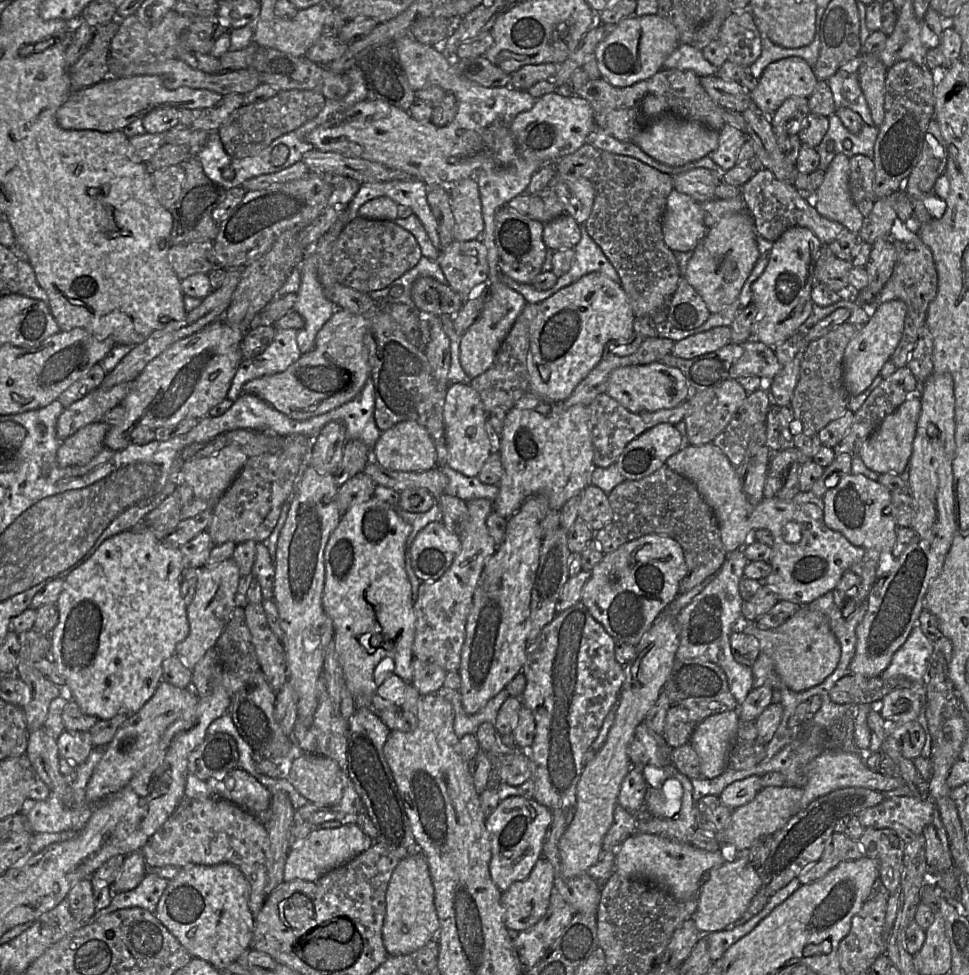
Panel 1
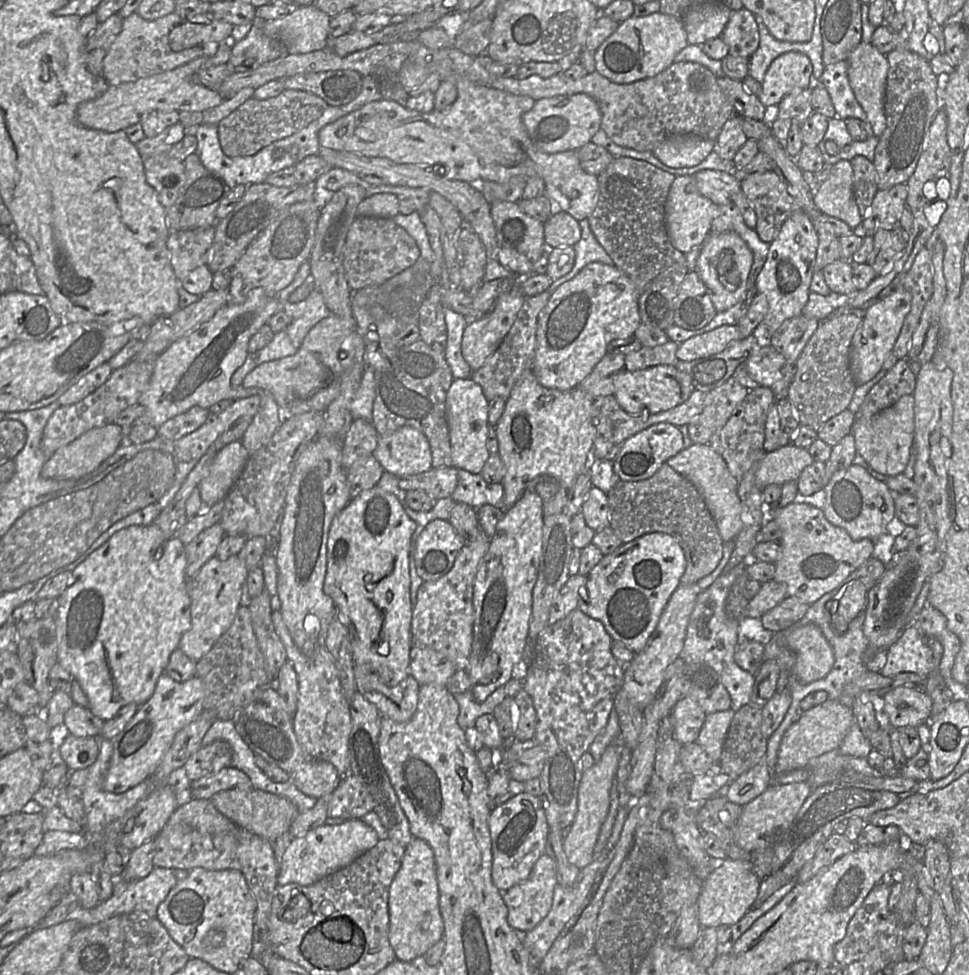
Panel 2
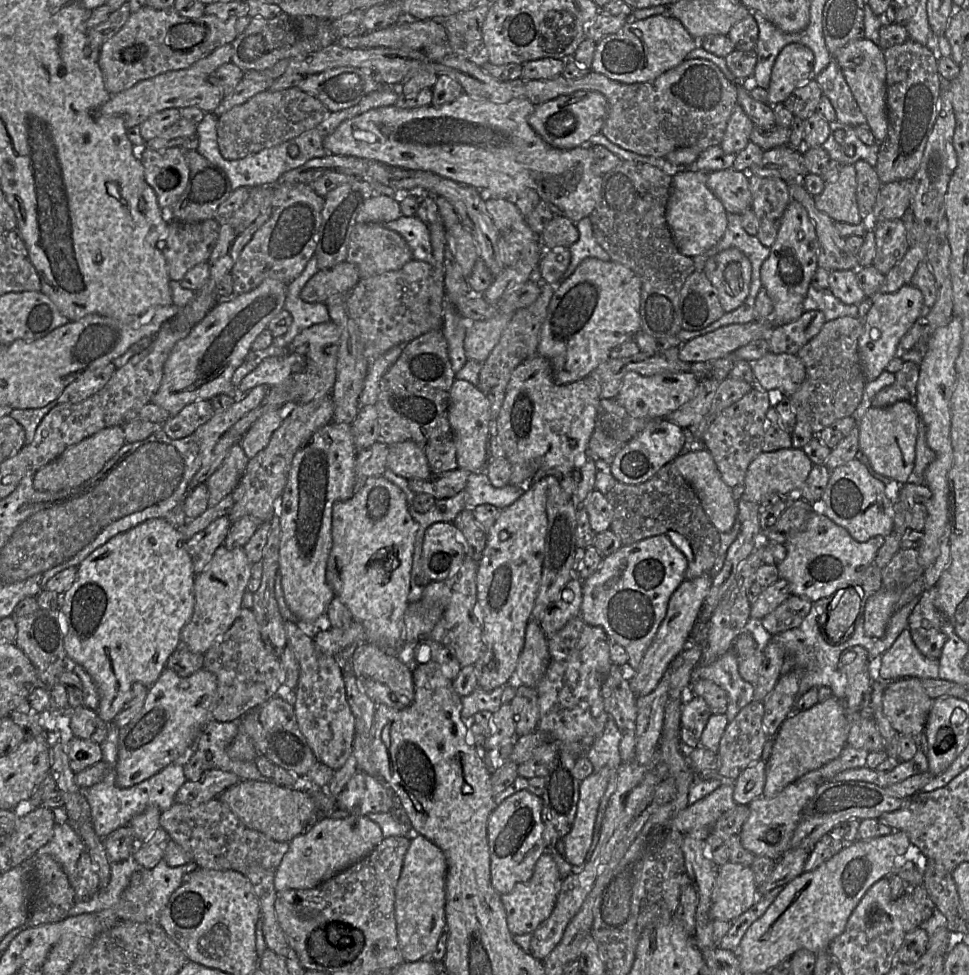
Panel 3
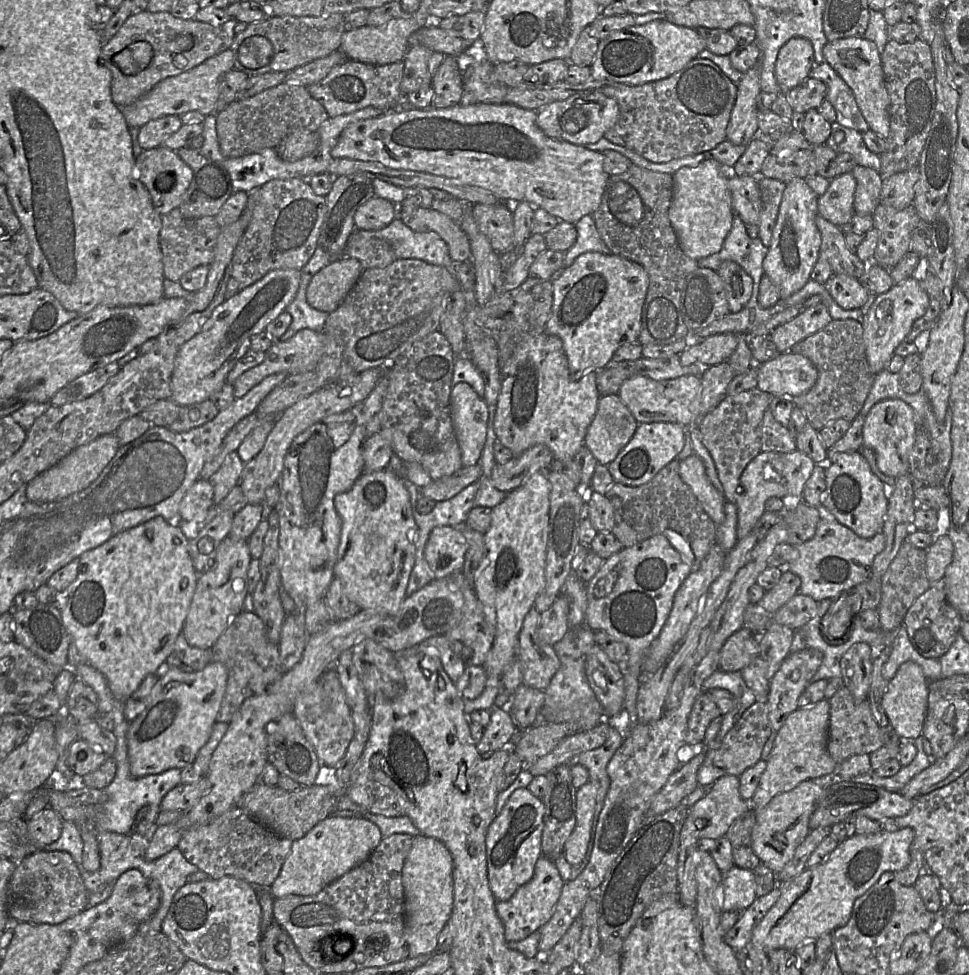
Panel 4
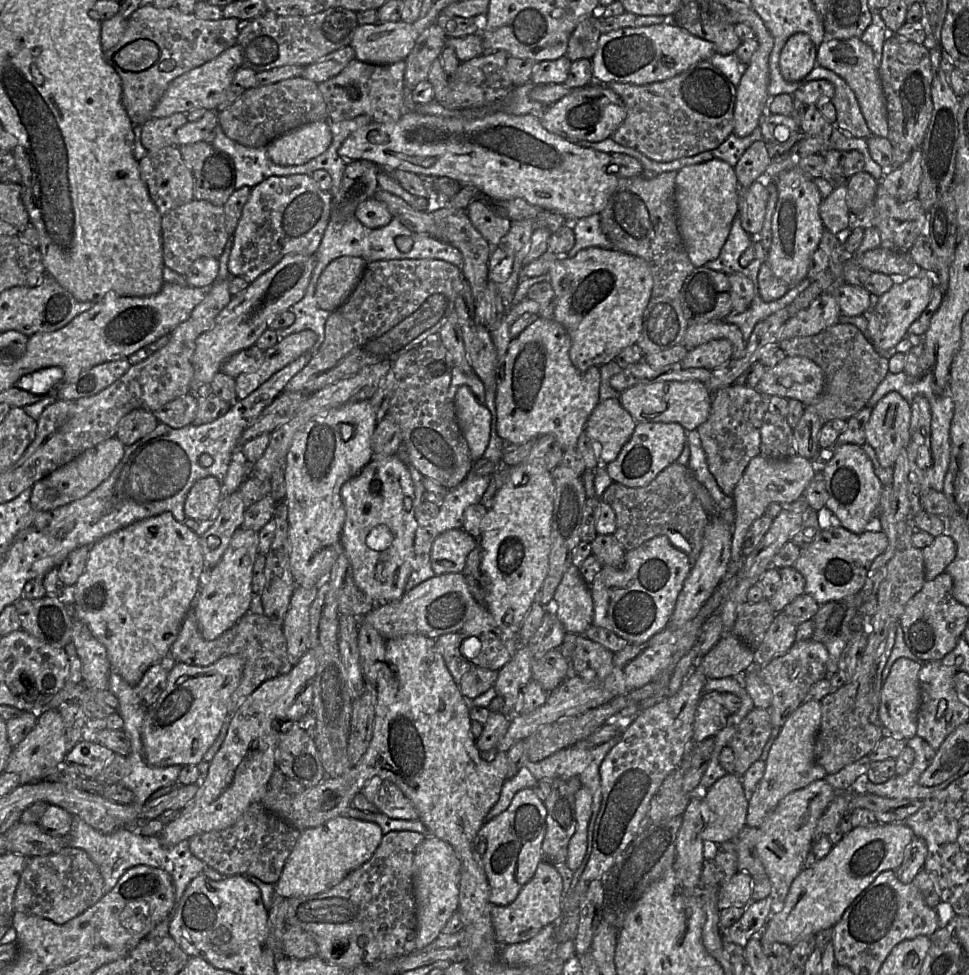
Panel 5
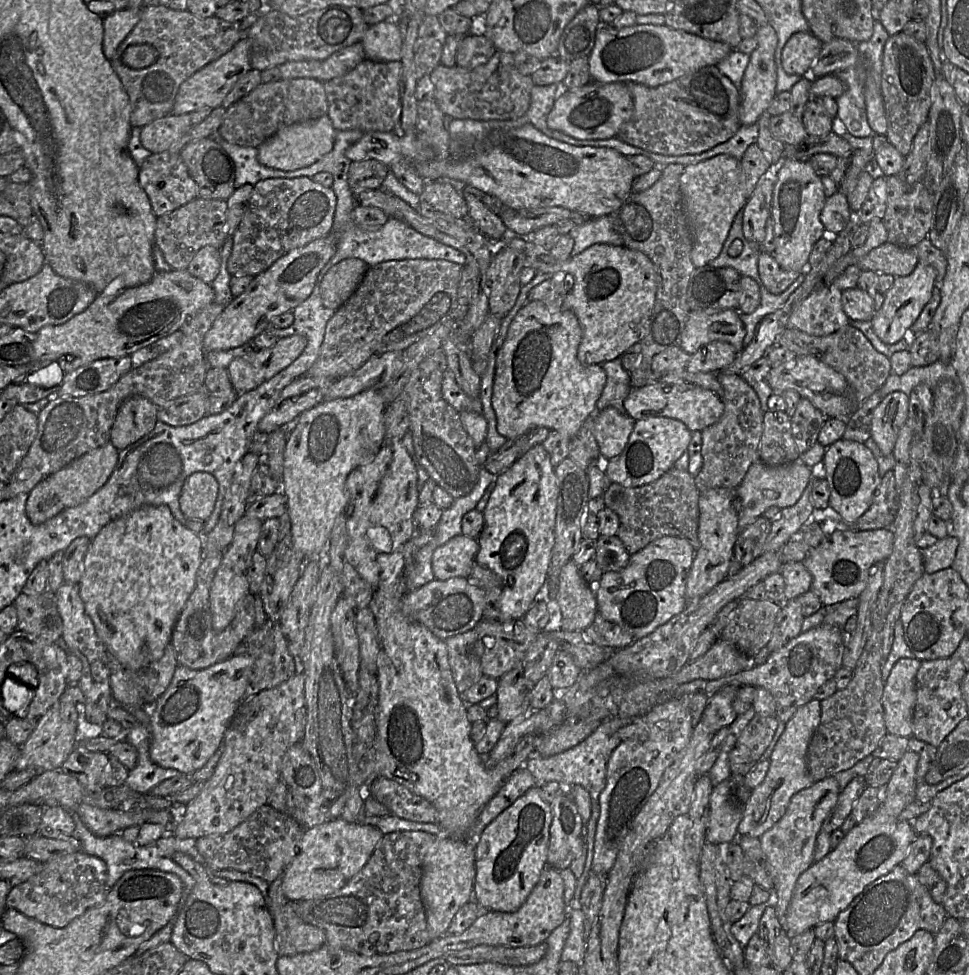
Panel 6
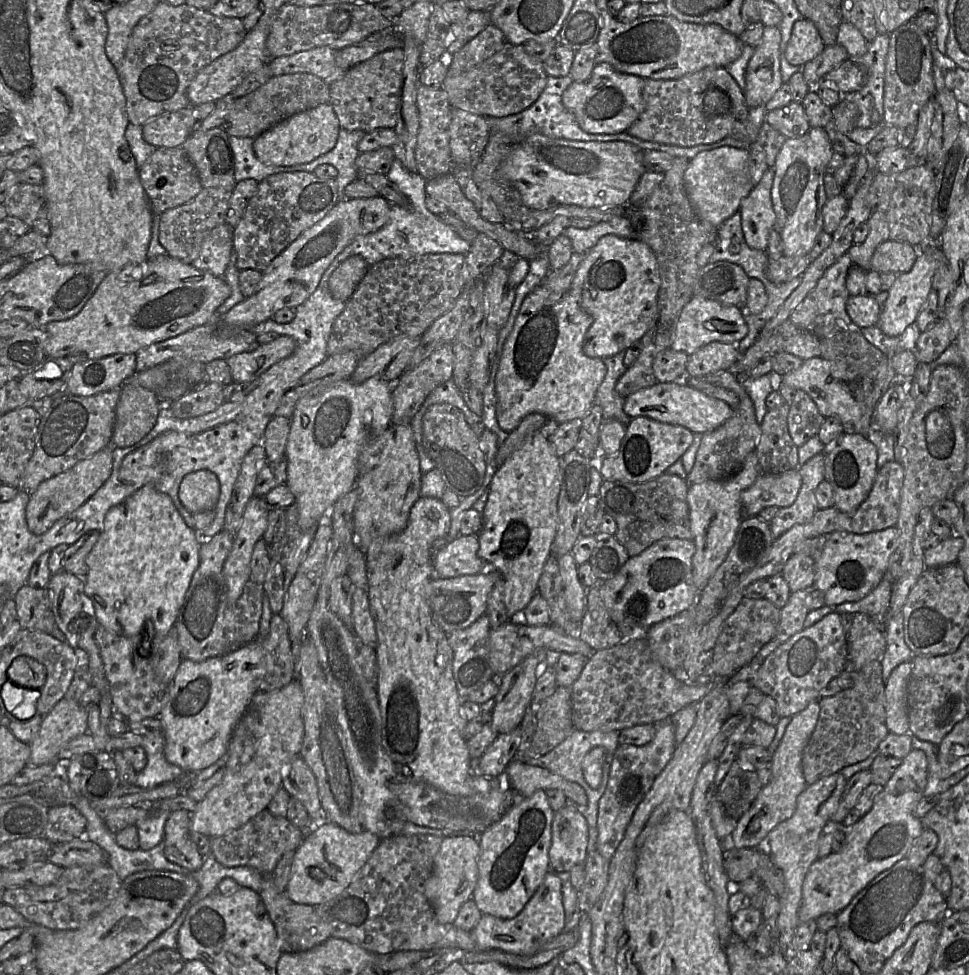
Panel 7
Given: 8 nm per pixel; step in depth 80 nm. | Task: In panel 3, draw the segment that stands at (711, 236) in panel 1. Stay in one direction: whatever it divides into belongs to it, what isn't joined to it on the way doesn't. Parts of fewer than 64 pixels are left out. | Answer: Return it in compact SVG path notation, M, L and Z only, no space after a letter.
M728 248L710 257L703 269L716 288L725 312L743 304L750 290L752 266L747 256L737 248Z

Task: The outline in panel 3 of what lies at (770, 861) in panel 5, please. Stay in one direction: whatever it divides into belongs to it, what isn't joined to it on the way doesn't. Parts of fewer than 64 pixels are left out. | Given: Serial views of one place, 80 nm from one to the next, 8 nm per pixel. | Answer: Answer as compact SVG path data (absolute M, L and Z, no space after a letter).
M795 781L773 797L761 795L751 801L747 805L750 813L741 831L742 846L755 856L779 860L791 849L790 842L799 824L802 810L814 797L817 788L811 781Z

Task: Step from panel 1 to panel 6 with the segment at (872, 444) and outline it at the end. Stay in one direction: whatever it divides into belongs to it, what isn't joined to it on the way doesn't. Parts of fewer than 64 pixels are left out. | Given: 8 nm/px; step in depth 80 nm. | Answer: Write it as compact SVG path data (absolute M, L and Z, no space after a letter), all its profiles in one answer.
M894 391L883 398L874 410L871 438L884 455L893 454L900 428L906 423L909 412L909 396Z

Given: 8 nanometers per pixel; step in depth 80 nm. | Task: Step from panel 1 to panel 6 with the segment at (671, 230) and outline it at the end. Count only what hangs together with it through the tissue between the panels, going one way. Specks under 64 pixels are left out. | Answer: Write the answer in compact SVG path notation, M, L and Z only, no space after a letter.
M719 154L697 164L684 167L680 176L680 192L689 228L693 236L691 260L702 267L717 258L738 211L743 210L748 195L740 161Z

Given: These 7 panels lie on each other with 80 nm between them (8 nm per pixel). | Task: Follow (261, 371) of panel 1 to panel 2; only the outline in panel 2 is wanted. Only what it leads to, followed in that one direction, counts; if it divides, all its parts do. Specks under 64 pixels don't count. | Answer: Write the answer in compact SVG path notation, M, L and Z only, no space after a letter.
M285 330L276 333L273 340L267 346L247 355L244 364L231 377L232 387L240 386L246 375L260 364L292 356L296 352L297 348L292 344Z

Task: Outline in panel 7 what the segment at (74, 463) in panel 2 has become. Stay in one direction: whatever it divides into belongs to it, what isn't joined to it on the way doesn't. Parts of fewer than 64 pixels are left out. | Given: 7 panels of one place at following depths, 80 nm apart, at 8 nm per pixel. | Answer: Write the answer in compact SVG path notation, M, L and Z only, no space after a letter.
M113 446L101 449L94 455L79 461L71 469L43 481L30 495L26 506L26 522L34 535L44 534L65 515L81 507L109 479L113 468Z

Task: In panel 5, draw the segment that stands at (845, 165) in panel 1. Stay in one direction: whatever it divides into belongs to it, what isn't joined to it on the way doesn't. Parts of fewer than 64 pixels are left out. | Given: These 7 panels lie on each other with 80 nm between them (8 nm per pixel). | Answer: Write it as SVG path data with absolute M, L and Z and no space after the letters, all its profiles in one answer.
M841 185L820 204L819 215L826 230L844 235L851 227L852 214L846 203L847 185Z

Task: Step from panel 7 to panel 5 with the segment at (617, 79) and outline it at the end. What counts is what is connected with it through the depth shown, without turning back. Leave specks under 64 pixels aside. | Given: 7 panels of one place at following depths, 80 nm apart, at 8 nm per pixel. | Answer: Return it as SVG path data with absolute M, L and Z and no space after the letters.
M593 82L585 87L573 89L557 102L547 106L539 115L542 126L550 133L566 139L599 142L618 129L627 116L622 99L604 84Z

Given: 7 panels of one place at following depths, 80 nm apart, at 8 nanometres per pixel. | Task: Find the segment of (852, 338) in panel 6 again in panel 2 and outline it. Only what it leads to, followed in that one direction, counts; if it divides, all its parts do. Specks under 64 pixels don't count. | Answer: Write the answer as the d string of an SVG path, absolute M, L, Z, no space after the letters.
M847 313L820 320L817 330L803 349L788 390L789 402L800 425L818 432L828 420L848 409L857 387L850 369L850 346L862 319Z

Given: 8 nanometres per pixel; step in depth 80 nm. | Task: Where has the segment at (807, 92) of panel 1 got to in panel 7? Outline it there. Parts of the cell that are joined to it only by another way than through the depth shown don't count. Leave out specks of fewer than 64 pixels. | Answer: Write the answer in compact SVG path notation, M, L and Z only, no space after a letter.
M802 17L793 25L785 49L785 58L791 65L802 68L817 57L825 47L814 23Z

